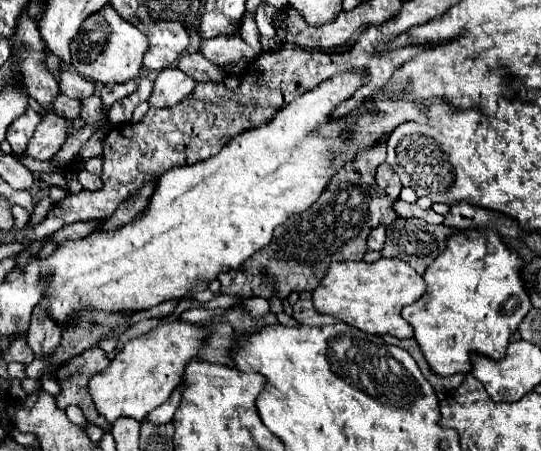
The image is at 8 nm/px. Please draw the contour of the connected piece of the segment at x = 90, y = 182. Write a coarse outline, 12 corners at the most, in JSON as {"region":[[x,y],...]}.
{"region":[[79,172],[79,182],[85,190],[99,190],[101,178]]}

